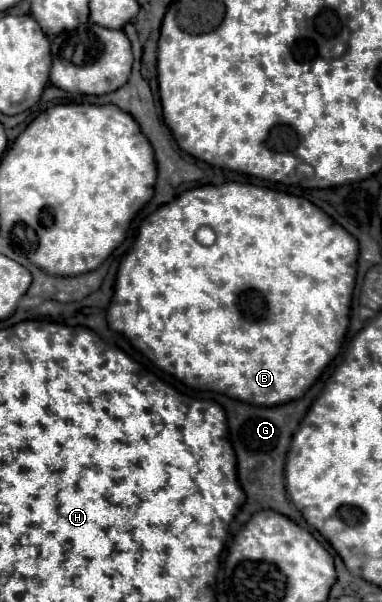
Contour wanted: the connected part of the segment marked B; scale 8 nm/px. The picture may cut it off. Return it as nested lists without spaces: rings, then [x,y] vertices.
[[[244,183],[204,185],[204,187],[188,189],[176,201],[162,205],[144,221],[146,223],[142,223],[132,251],[118,267],[116,291],[114,291],[116,299],[112,297],[112,303],[108,309],[110,327],[126,335],[130,343],[146,359],[156,363],[162,371],[172,373],[188,387],[194,387],[194,389],[204,387],[216,393],[224,393],[232,399],[240,399],[240,401],[246,401],[252,405],[264,405],[264,407],[282,405],[286,403],[286,399],[300,399],[312,387],[312,383],[318,379],[324,367],[338,355],[340,343],[348,329],[348,315],[350,315],[350,303],[352,303],[352,291],[354,291],[354,279],[356,279],[354,263],[358,259],[358,241],[342,225],[338,225],[330,215],[326,215],[320,207],[316,207],[308,199],[274,191],[268,187],[256,187],[256,185],[244,185]]]

